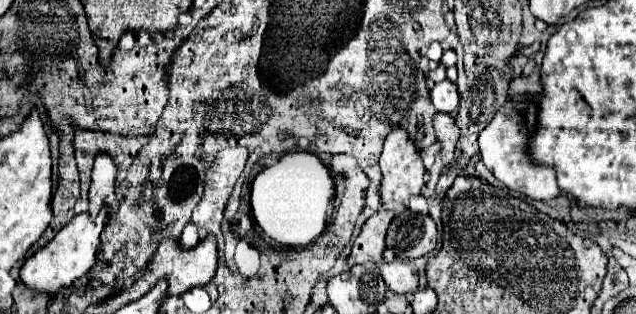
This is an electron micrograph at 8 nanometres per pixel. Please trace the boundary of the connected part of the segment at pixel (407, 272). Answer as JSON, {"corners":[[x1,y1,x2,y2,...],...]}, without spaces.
{"corners":[[395,259,393,263,383,263,381,277,387,289,395,293,413,293,417,289,417,269,411,261]]}

